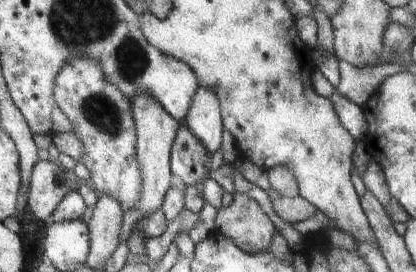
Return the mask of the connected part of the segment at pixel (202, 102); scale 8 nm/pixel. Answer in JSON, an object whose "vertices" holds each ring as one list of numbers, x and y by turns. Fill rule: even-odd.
{"vertices":[[207,87,198,88,185,124,203,141,211,154,217,152,221,147,224,126,215,91]]}

